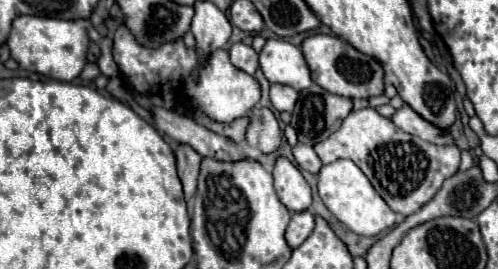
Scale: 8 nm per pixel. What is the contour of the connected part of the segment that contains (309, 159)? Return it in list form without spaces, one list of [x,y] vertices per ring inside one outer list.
[[[298,144],[298,146],[294,148],[294,158],[296,158],[296,162],[300,164],[302,170],[308,170],[308,172],[312,172],[312,174],[318,174],[320,168],[322,168],[322,162],[320,162],[320,158],[318,158],[318,154],[314,152],[312,146]]]

